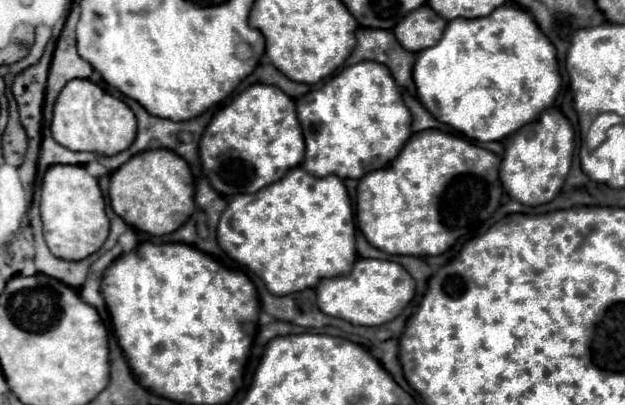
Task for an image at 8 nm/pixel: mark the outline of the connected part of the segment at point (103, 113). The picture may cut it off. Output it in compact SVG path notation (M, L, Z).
M72 79L60 91L54 103L50 125L52 137L70 151L88 151L96 155L116 155L126 151L136 137L136 117L118 97L106 93L88 79Z

